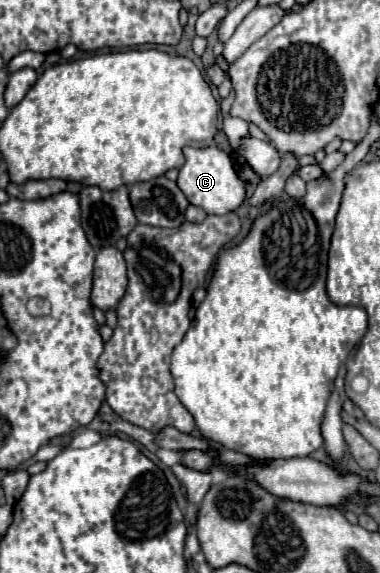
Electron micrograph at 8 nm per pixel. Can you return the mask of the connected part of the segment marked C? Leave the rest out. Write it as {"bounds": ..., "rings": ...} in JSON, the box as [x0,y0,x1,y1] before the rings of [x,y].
{"bounds":[177,146,245,214],"rings":[[[185,146],[183,156],[185,164],[179,168],[177,184],[193,206],[203,208],[207,214],[227,214],[241,206],[241,202],[245,200],[245,186],[235,174],[231,158],[223,150],[219,150],[217,146],[207,148]]]}

